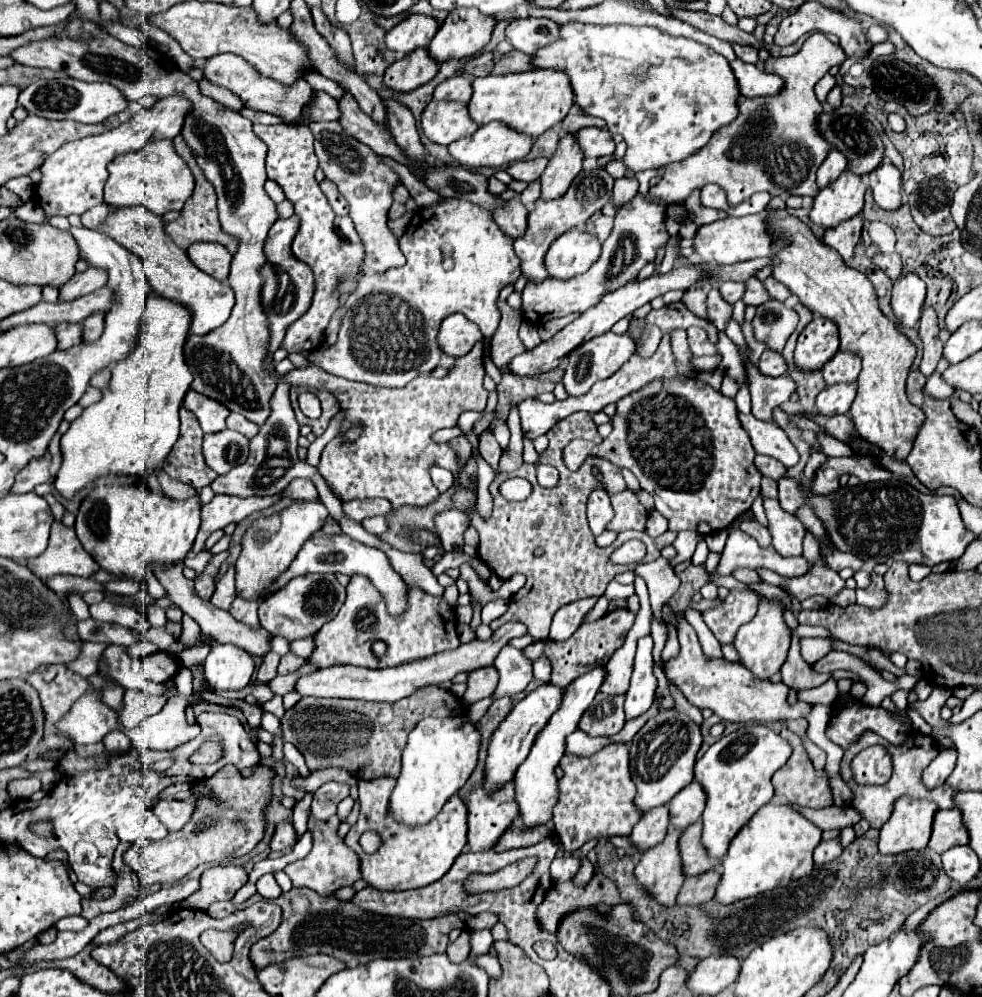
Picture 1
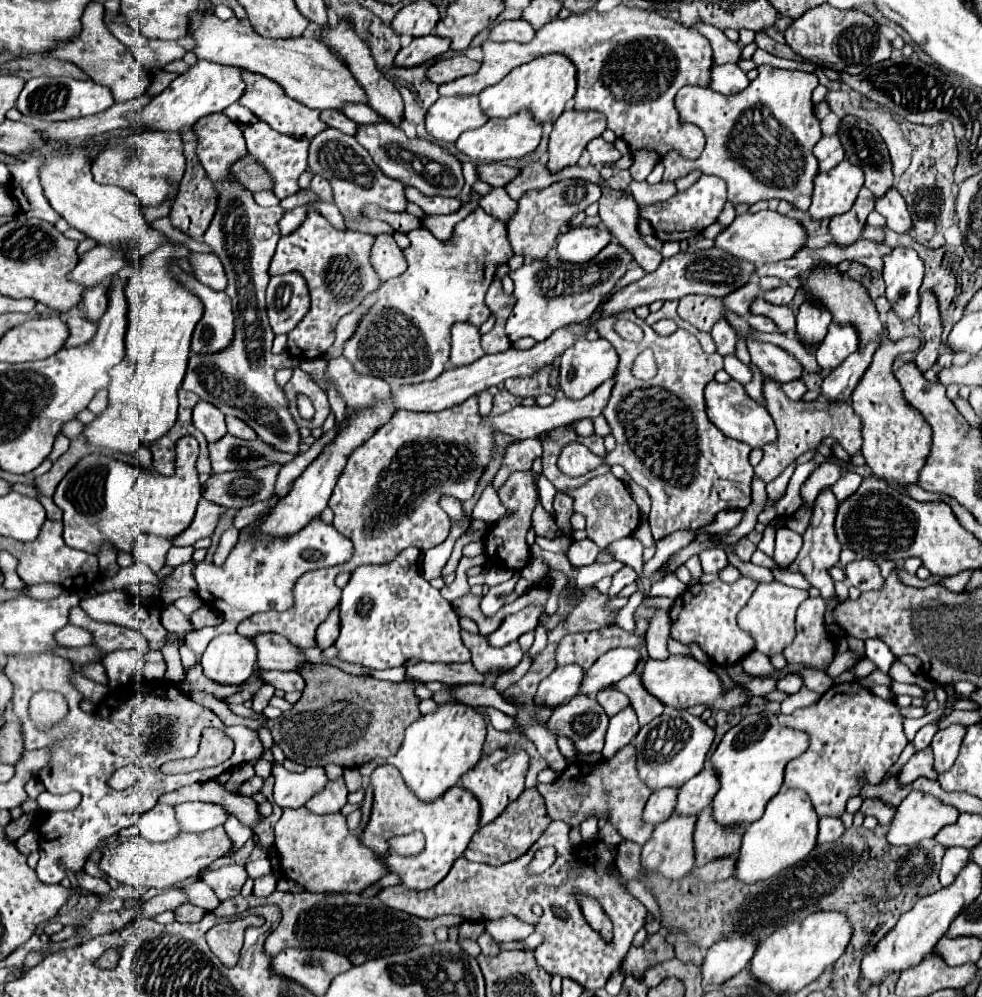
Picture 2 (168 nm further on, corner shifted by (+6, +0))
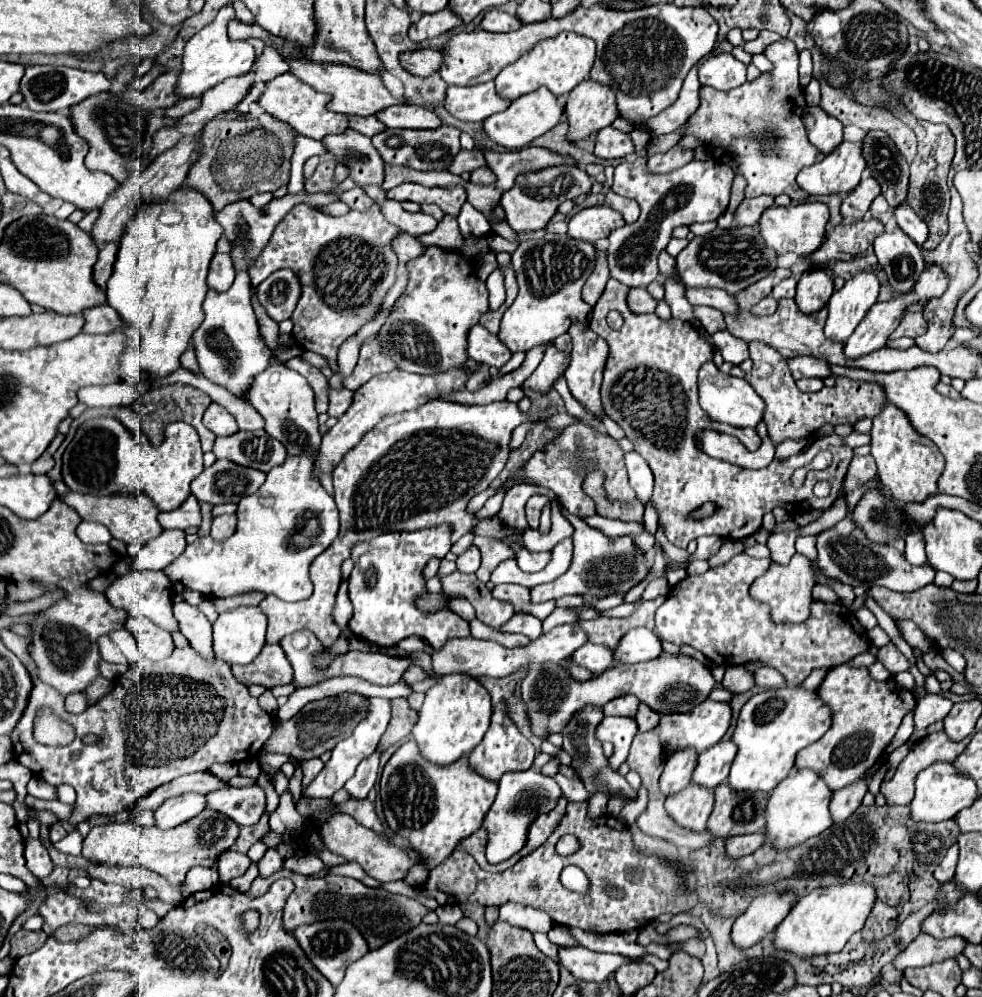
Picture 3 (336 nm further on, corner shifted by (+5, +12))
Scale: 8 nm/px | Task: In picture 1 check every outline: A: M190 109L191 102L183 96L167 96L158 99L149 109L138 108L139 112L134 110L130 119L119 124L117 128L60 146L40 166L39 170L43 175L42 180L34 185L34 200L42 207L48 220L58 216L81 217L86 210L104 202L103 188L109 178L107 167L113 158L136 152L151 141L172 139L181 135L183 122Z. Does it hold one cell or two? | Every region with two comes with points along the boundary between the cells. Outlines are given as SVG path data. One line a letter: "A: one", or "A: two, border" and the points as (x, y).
A: one

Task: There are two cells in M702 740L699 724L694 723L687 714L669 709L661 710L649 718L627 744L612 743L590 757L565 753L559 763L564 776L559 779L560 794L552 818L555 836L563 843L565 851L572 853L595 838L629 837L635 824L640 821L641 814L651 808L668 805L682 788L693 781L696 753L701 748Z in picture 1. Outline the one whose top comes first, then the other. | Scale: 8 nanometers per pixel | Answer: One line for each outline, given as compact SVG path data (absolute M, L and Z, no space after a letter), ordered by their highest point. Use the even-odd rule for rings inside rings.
M674 709L659 711L638 730L632 741L627 743L629 769L636 787L633 804L638 812L644 814L651 808L668 805L682 788L693 781L696 753L702 740L699 724Z
M611 744L594 756L579 757L565 753L561 758L559 768L564 770L564 776L559 779L560 794L558 803L554 805L552 821L555 836L561 841L567 853L572 853L581 848L589 840L607 839L612 836L629 837L635 824L640 821L641 813L633 804L636 787L631 778L629 769L629 750L627 744Z

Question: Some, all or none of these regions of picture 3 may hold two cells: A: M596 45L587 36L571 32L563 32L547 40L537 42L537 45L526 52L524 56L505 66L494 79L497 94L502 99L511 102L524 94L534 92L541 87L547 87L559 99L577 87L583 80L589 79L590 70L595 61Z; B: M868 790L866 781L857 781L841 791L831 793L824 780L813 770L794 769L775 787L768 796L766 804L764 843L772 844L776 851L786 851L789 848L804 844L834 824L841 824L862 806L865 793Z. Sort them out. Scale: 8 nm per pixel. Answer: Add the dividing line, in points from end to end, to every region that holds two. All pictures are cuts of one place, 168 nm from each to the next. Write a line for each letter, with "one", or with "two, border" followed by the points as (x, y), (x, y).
A: one
B: two, border (833, 793), (828, 803), (828, 811), (832, 822)

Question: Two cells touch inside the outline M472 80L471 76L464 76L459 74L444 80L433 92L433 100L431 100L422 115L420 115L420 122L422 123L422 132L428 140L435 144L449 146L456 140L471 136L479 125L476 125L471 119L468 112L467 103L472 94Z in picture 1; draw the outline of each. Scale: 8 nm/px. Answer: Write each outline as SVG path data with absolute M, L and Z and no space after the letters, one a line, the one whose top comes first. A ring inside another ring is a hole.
M459 74L444 80L433 92L433 100L468 103L472 94L471 76Z
M431 100L422 115L422 132L435 144L449 146L456 140L471 136L476 125L468 112L467 103Z

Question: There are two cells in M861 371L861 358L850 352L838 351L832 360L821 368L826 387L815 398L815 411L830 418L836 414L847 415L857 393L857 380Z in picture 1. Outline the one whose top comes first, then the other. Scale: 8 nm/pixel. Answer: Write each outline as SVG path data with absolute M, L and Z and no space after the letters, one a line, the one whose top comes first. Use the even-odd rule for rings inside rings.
M838 351L832 360L821 368L826 387L833 384L853 384L861 371L861 358L850 352Z
M857 382L833 384L823 388L815 398L815 411L830 418L836 414L847 415L857 393Z

